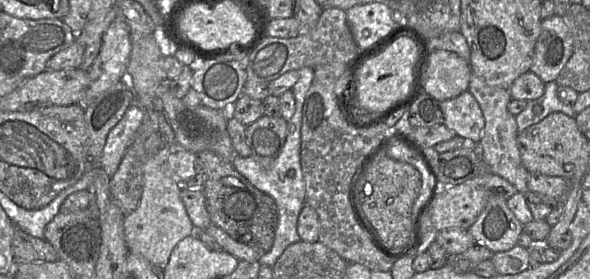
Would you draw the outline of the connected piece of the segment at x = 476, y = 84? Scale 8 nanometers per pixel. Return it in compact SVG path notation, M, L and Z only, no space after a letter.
M472 73L468 91L478 101L485 118L485 127L479 141L479 154L482 157L486 170L497 174L512 185L518 193L526 194L530 173L524 167L518 148L518 126L516 117L509 112L508 105L512 100L509 89L488 85L483 78Z

